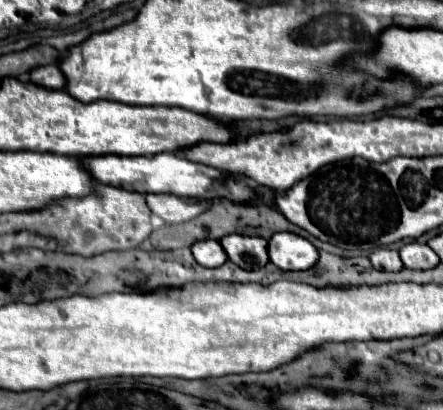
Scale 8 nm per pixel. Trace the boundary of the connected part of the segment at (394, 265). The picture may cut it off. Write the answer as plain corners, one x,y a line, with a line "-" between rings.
376,249
374,253
370,253
370,261
376,269
384,269
384,271
400,271
404,267
398,251
392,249

